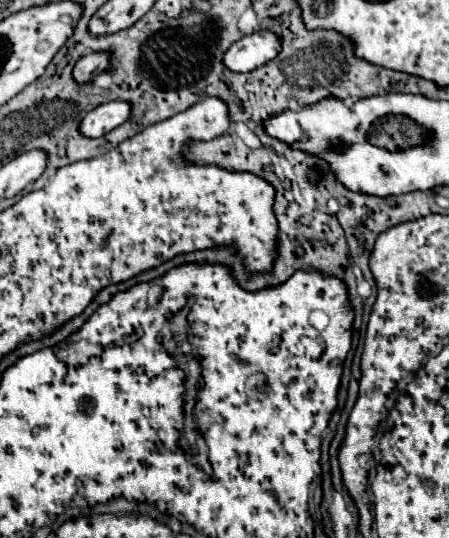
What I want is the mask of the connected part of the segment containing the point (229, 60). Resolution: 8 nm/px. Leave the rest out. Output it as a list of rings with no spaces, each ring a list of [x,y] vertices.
[[[253,32],[237,40],[229,52],[225,52],[223,64],[231,72],[251,72],[273,60],[279,50],[279,38],[273,32]]]

